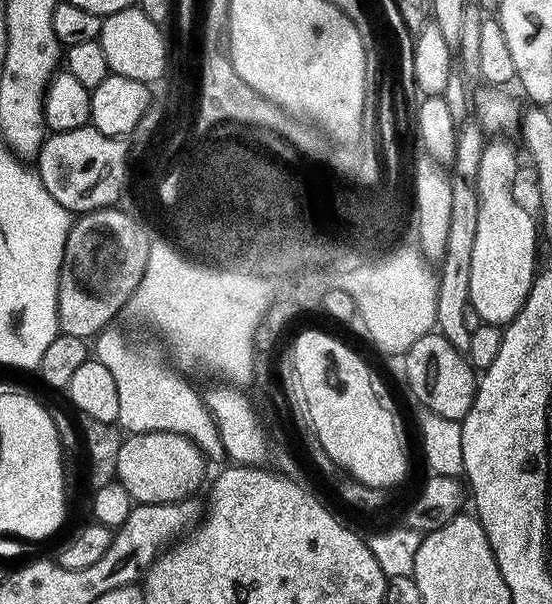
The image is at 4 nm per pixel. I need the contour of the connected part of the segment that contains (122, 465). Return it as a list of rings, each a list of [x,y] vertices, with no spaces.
[[[150,431],[148,434],[130,434],[118,453],[116,478],[135,503],[177,502],[190,494],[202,482],[208,462],[197,443],[185,434],[172,431]]]

